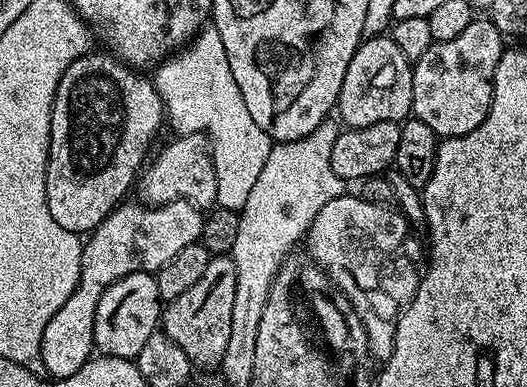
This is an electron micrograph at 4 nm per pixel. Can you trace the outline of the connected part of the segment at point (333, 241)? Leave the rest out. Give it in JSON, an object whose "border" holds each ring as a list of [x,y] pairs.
{"border":[[[344,193],[338,195],[333,201],[329,201],[329,205],[325,205],[325,209],[321,209],[317,213],[317,217],[313,221],[310,229],[307,230],[305,236],[306,254],[310,255],[323,271],[331,279],[331,282],[338,287],[339,291],[345,296],[346,299],[353,305],[353,309],[357,313],[357,317],[362,321],[363,326],[367,329],[367,354],[372,360],[379,359],[378,361],[385,361],[395,351],[395,330],[399,324],[399,316],[404,306],[415,298],[415,290],[419,288],[419,280],[421,278],[420,272],[415,272],[415,267],[411,264],[411,259],[407,256],[407,251],[403,248],[403,242],[407,239],[407,223],[394,211],[394,206],[383,206],[381,204],[370,204],[360,198],[358,194]]]}

